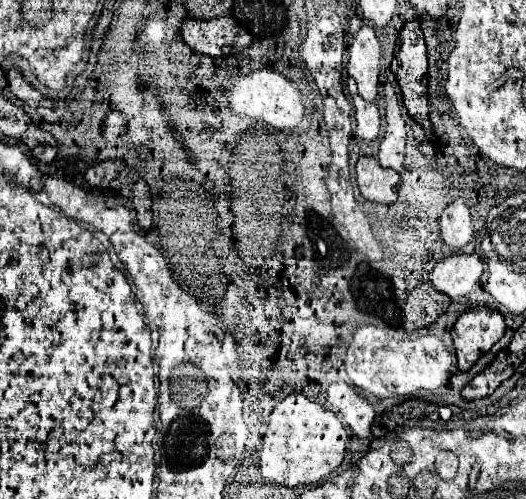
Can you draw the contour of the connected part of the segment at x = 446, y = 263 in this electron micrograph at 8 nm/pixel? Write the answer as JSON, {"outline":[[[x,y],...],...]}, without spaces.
{"outline":[[[452,254],[440,260],[430,276],[434,288],[454,302],[472,292],[482,276],[482,260],[478,254]]]}

